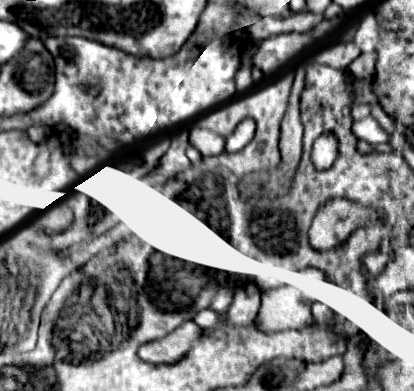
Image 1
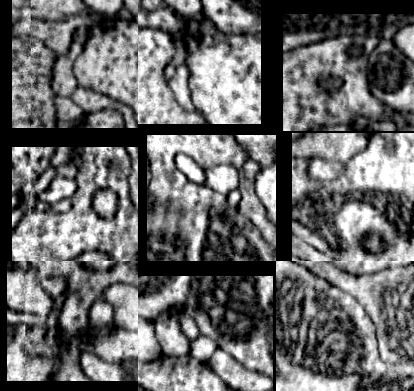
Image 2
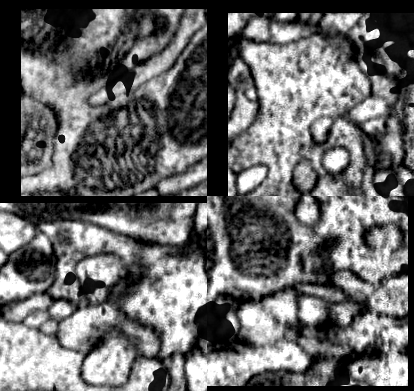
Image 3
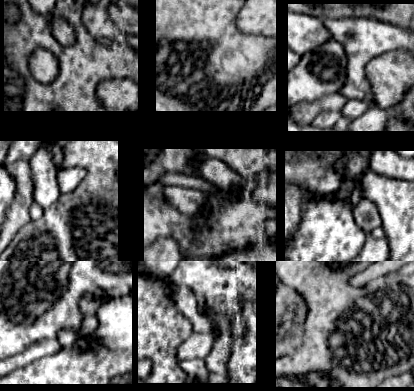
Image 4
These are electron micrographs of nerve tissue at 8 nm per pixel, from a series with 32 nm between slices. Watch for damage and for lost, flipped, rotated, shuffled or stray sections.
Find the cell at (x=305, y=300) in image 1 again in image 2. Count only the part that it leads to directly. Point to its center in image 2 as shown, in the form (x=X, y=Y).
(x=131, y=307)

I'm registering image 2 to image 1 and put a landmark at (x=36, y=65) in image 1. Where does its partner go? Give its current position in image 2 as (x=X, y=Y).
(x=387, y=64)

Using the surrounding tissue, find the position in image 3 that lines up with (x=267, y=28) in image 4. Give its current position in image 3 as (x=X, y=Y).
(x=110, y=380)

